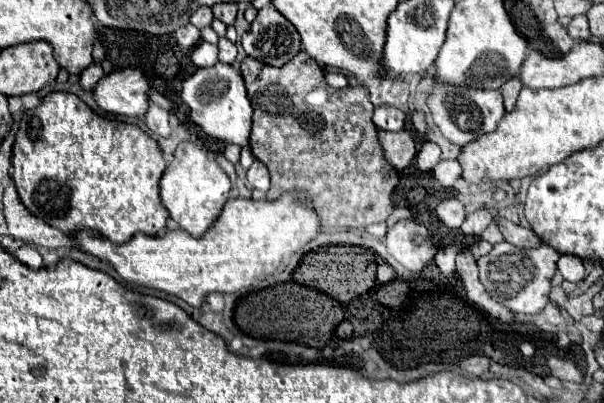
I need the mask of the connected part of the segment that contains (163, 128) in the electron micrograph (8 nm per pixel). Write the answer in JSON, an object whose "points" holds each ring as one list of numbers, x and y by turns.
{"points":[[150,103,148,109,146,109,146,113,144,113,144,123,146,123,146,127,148,127,150,131,154,131,154,133,166,137,166,135,170,135,168,115,170,115,170,113,168,113,166,109,162,109,162,107]]}

